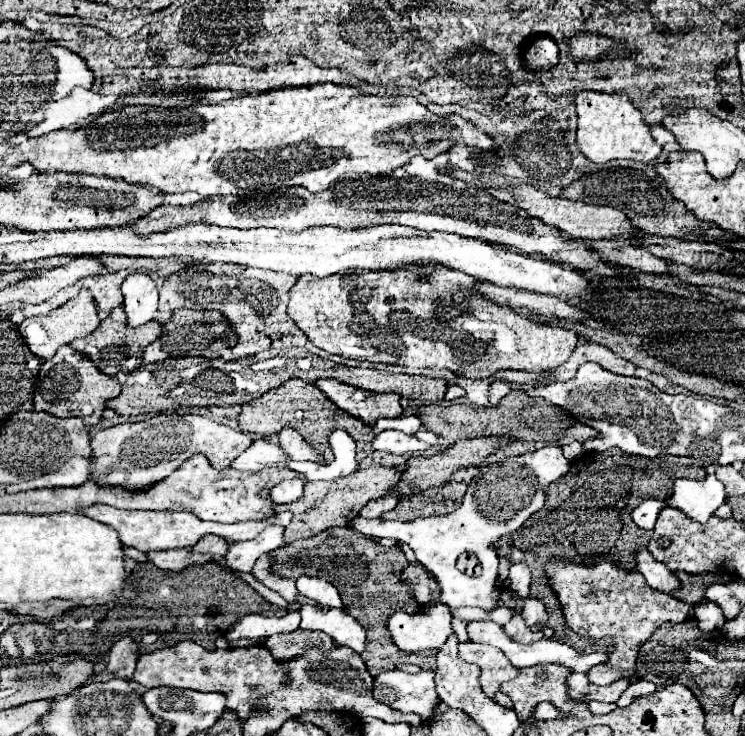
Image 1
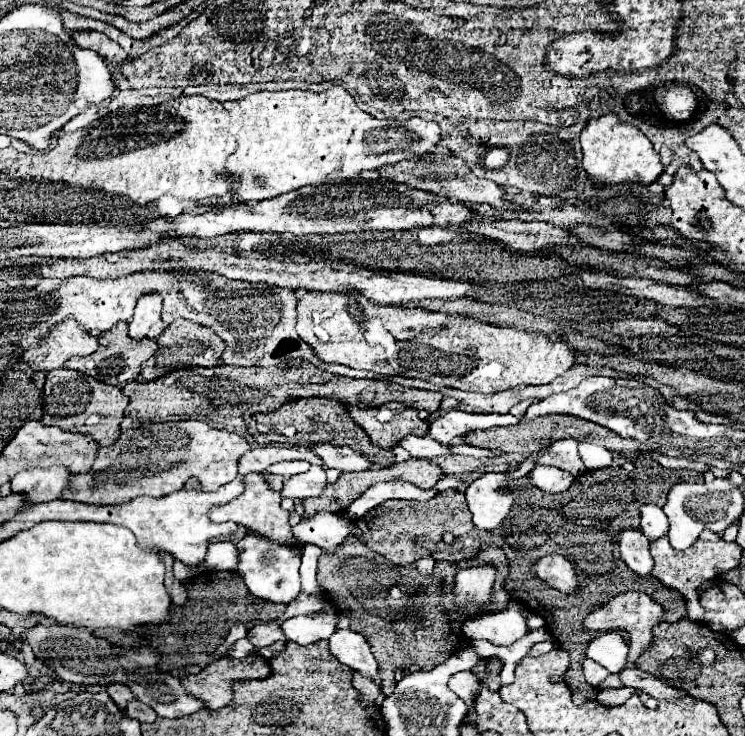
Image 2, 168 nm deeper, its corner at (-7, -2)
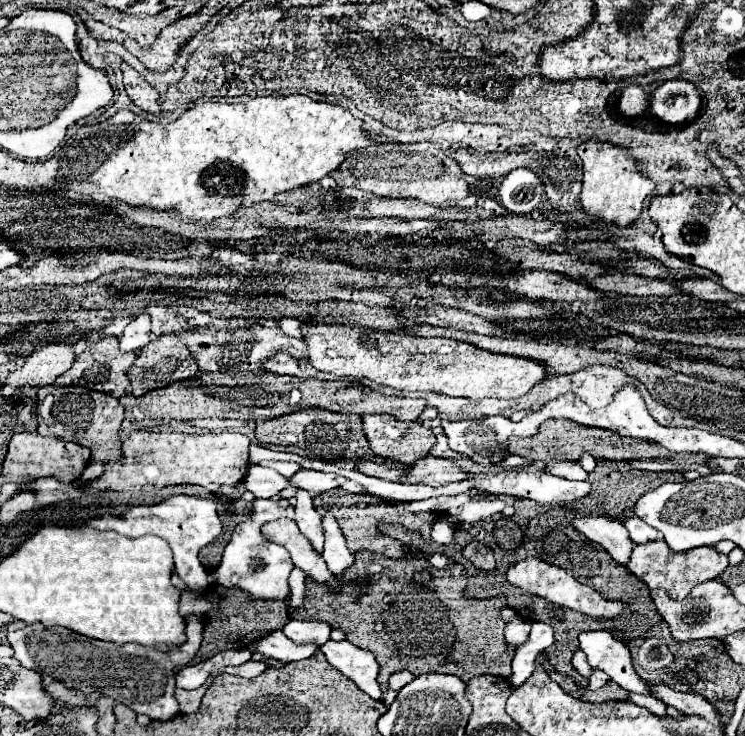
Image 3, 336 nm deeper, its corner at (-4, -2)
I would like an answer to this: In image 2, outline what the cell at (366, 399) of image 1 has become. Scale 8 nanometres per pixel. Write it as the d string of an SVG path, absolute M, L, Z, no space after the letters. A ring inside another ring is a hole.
M401 402L395 404L393 418L379 420L379 408L361 408L361 406L347 406L351 418L369 434L371 442L379 448L391 448L403 436L415 434L423 436L427 432L427 422L419 418L417 410L403 406Z

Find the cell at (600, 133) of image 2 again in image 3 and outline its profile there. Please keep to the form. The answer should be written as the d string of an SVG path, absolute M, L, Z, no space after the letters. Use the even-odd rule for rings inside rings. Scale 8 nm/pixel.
M588 140L578 146L578 156L584 162L584 184L580 192L582 210L598 222L616 224L620 228L632 224L640 216L644 200L654 192L656 184L634 168L636 160L630 156L630 150L612 146L608 142Z

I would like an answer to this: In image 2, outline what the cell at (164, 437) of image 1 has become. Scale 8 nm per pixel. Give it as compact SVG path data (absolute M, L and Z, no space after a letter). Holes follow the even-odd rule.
M203 420L147 424L121 432L121 438L111 446L101 446L93 468L85 474L75 474L61 498L85 504L123 504L139 496L163 498L185 488L191 478L199 480L203 492L213 492L237 478L237 460L249 448L243 436L217 430Z

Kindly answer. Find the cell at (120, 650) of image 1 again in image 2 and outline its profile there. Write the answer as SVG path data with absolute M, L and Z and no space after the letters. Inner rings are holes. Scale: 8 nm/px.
M107 684L107 692L111 694L111 698L115 700L115 704L117 704L121 710L125 710L127 702L133 698L131 688L129 688L129 686L123 686L123 684Z

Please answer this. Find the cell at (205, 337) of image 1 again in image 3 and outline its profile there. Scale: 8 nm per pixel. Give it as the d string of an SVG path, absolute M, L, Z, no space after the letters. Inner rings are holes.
M160 336L158 340L154 340L152 344L148 344L146 348L142 348L142 352L138 354L136 362L132 364L132 370L128 370L128 378L134 386L134 396L142 396L150 390L158 390L164 386L170 386L172 382L180 382L186 378L192 378L196 374L198 366L192 362L190 358L190 350L180 344L180 336Z

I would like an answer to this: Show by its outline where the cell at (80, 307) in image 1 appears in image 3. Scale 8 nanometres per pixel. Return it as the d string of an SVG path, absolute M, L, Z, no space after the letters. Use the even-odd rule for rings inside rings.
M62 342L44 344L38 350L34 350L32 356L26 358L22 368L10 372L2 388L2 395L11 399L14 397L15 389L22 388L22 386L42 388L42 386L54 384L54 380L60 374L64 374L72 366L72 362L74 362L72 346L62 344Z

